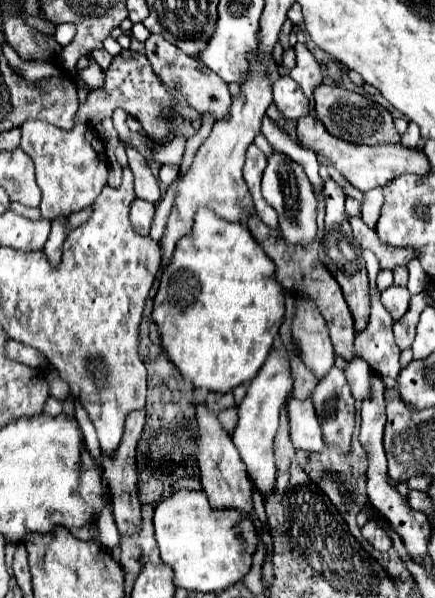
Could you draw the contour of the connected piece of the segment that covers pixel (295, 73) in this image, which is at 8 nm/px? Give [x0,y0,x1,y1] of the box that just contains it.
[290,43,324,99]

